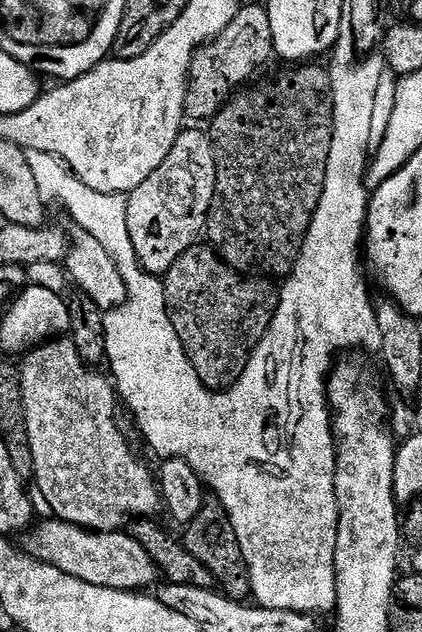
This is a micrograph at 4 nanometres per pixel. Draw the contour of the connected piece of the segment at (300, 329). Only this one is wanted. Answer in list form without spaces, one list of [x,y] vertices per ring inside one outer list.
[[[346,19],[340,28],[336,48],[330,54],[334,135],[330,143],[330,159],[326,163],[322,199],[312,217],[296,266],[280,289],[280,306],[272,316],[270,327],[240,378],[223,391],[204,388],[204,380],[194,371],[190,359],[184,354],[178,331],[174,331],[174,323],[170,323],[163,280],[155,273],[146,272],[138,263],[138,255],[134,255],[134,243],[130,243],[130,227],[126,223],[129,198],[122,193],[94,191],[94,187],[86,187],[86,183],[82,183],[82,179],[78,179],[53,153],[27,150],[38,191],[45,202],[60,201],[61,207],[72,216],[73,226],[94,235],[94,239],[106,247],[110,259],[114,259],[118,275],[122,275],[124,300],[104,314],[106,361],[109,366],[112,364],[110,377],[117,394],[125,406],[132,405],[132,417],[140,421],[140,433],[145,443],[157,453],[157,458],[186,459],[205,486],[216,492],[215,500],[230,515],[234,535],[238,535],[238,543],[250,571],[255,604],[313,615],[336,608],[334,551],[338,543],[338,499],[334,491],[334,475],[337,440],[332,432],[326,382],[339,349],[360,351],[365,345],[376,351],[382,343],[374,297],[368,294],[368,285],[360,270],[362,257],[356,252],[359,249],[361,252],[368,219],[370,190],[366,184],[366,166],[370,161],[370,150],[382,147],[382,139],[386,139],[398,78],[391,71],[384,71],[380,77],[382,61],[379,56],[365,56],[368,57],[365,61],[356,61],[356,56],[356,40]]]

